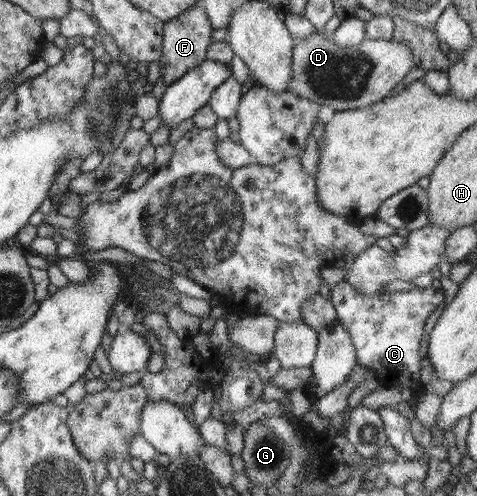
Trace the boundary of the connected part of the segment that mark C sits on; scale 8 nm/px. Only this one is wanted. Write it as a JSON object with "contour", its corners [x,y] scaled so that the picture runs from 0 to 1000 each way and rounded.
{"contour":[[[715,567],[694,581],[692,609],[702,619],[711,649],[738,681],[746,706],[751,734],[765,744],[778,744],[799,776],[824,780],[853,780],[860,786],[860,802],[878,815],[881,800],[895,788],[883,778],[878,746],[883,746],[883,716],[878,698],[887,681],[887,659],[897,637],[918,621],[933,593],[929,583],[916,579],[870,579],[862,585],[824,587],[818,591],[790,591],[763,599],[738,573]]]}

